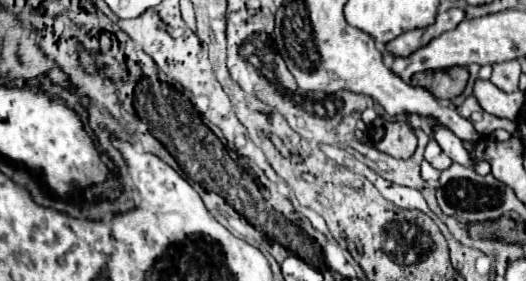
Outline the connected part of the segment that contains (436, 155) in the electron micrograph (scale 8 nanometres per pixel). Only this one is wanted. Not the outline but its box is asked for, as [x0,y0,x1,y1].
[424,140,452,170]

